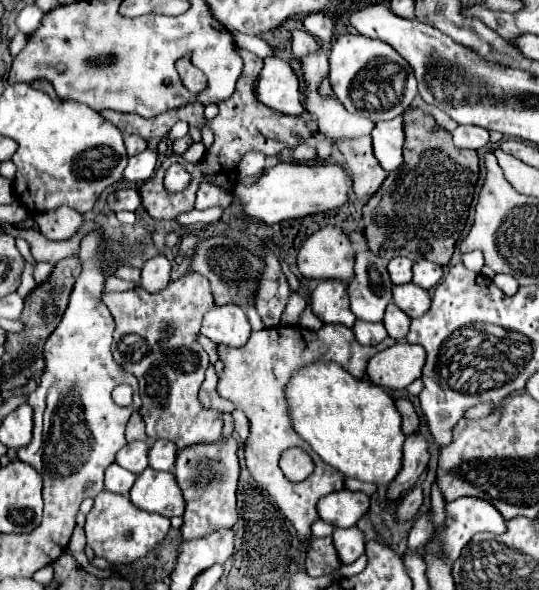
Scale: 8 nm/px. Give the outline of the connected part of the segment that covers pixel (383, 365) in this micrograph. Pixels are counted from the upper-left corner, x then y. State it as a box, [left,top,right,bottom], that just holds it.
[368,343,426,389]

